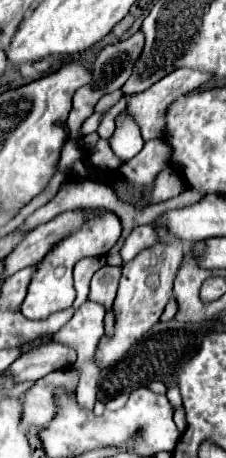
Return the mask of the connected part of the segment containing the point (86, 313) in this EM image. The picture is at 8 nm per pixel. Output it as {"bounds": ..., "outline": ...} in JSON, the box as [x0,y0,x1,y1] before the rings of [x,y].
{"bounds":[52,303,106,409],"outline":[[[82,303],[80,309],[74,313],[74,317],[58,331],[52,335],[54,341],[66,345],[66,347],[72,347],[78,355],[76,363],[74,363],[74,369],[80,373],[80,381],[78,381],[78,389],[76,389],[76,395],[78,395],[78,403],[86,409],[94,409],[94,401],[96,401],[96,387],[98,387],[98,377],[100,377],[101,368],[96,365],[96,347],[104,335],[104,315],[106,311],[102,307],[98,307],[98,303]]]}

